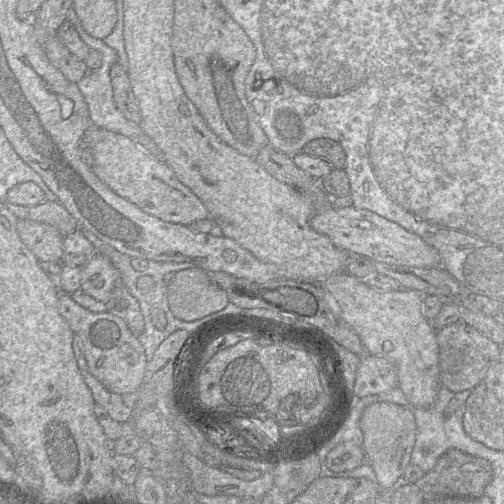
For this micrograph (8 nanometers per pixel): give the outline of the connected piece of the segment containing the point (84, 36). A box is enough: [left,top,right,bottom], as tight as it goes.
[66,8,142,139]

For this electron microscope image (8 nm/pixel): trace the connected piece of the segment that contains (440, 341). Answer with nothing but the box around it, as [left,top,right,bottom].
[436,322,500,392]

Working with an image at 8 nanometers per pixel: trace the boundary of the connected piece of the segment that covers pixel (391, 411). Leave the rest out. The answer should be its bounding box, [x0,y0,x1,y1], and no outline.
[360,402,416,489]

